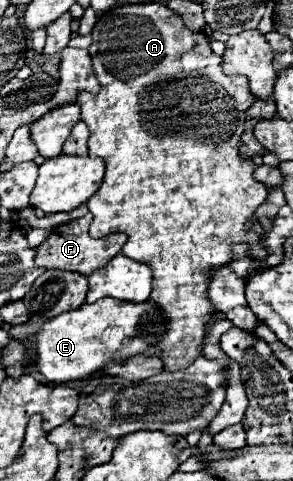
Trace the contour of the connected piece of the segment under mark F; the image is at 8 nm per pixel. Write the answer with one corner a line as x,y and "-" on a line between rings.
91,214
53,228
51,236
39,246
39,252
35,256
35,264
39,268
71,270
71,272
79,272
85,276
89,276
93,270
101,268
103,264
107,264
113,256
117,256
121,252
123,244
127,242
127,236
125,234
111,234
107,238
97,240
97,238
89,236
89,224
91,224

